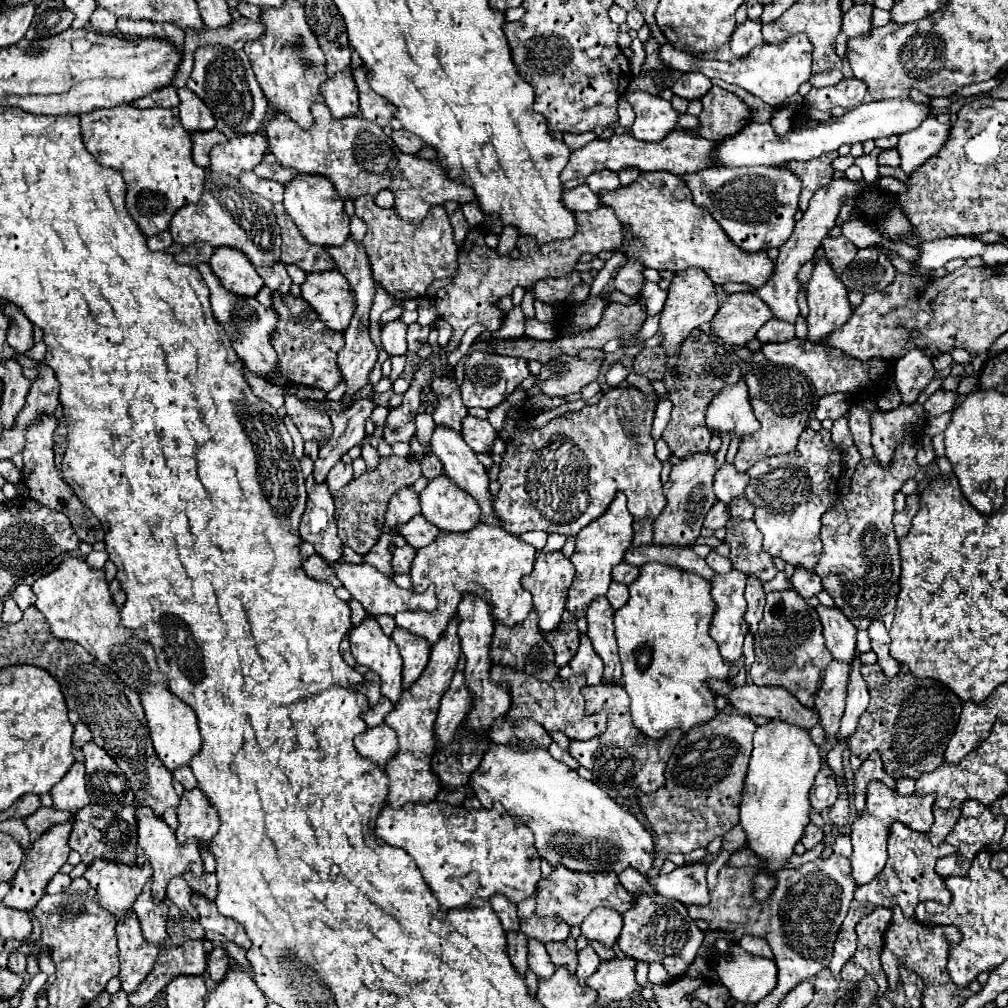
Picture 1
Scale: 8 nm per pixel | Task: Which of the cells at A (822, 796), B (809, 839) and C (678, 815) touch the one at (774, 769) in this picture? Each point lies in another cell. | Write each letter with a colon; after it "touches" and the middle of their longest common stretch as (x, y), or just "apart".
A: touches (814, 782)
B: touches (803, 830)
C: touches (745, 775)

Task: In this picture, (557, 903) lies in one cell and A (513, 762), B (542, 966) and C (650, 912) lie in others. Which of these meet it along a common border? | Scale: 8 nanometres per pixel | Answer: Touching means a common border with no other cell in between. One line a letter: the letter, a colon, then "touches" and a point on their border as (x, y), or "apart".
A: touches (585, 872)
B: apart
C: touches (630, 906)

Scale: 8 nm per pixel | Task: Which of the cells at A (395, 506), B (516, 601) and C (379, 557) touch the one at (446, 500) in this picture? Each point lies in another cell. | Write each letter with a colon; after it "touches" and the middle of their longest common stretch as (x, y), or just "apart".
A: touches (419, 503)
B: touches (460, 531)
C: apart

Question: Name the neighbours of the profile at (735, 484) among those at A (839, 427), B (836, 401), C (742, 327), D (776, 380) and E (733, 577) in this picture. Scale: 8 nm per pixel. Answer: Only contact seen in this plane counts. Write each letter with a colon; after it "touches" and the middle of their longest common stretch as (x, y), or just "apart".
A: apart
B: apart
C: apart
D: touches (739, 469)
E: apart

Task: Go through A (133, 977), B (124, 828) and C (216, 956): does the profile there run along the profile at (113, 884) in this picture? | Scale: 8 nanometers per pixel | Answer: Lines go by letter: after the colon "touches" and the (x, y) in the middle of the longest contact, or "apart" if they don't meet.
A: touches (125, 915)
B: touches (112, 860)
C: apart

